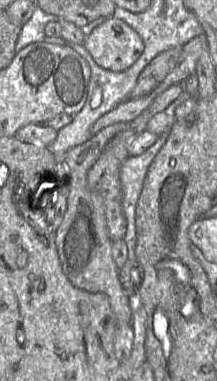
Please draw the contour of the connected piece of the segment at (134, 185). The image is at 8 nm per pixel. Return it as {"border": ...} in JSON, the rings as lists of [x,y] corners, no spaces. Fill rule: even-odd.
{"border":[[[166,130],[159,135],[157,141],[143,154],[128,157],[120,169],[122,211],[127,222],[123,240],[126,243],[128,260],[136,260],[136,207],[143,183],[152,161],[165,144],[168,133],[169,130]]]}

